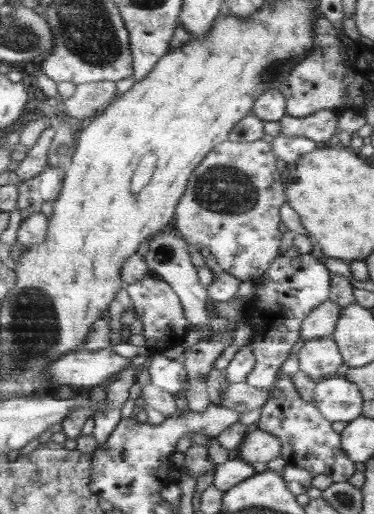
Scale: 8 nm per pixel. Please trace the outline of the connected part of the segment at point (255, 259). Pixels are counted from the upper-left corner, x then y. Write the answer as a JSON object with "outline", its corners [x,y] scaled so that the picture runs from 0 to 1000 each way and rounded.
{"outline":[[[607,272],[588,278],[516,335],[503,368],[476,395],[465,446],[519,481],[556,481],[596,529],[647,547],[682,547],[714,531],[719,518],[746,500],[751,484],[751,418],[746,407],[767,391],[759,344],[741,325],[738,296],[727,276],[650,278]]]}

